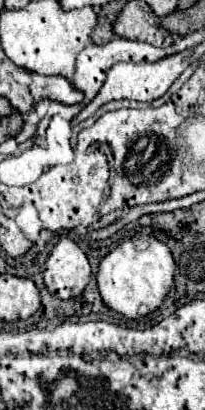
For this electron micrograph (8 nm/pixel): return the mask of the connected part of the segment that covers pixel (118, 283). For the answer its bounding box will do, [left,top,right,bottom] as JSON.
[97,233,175,319]

